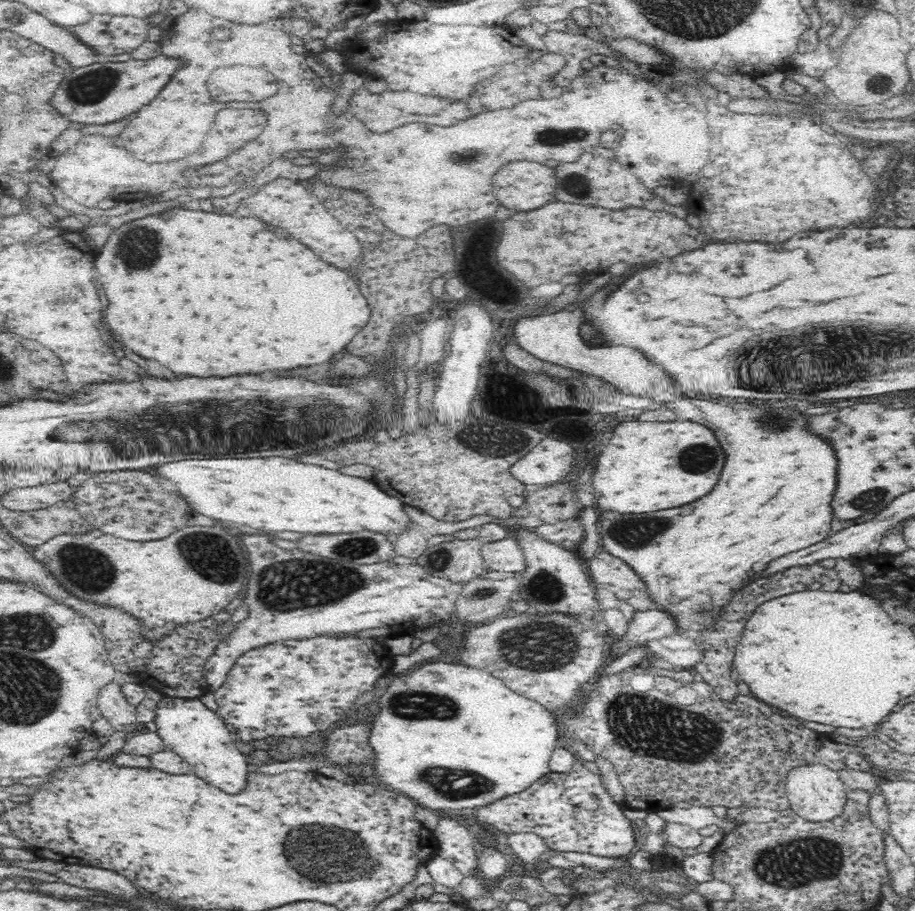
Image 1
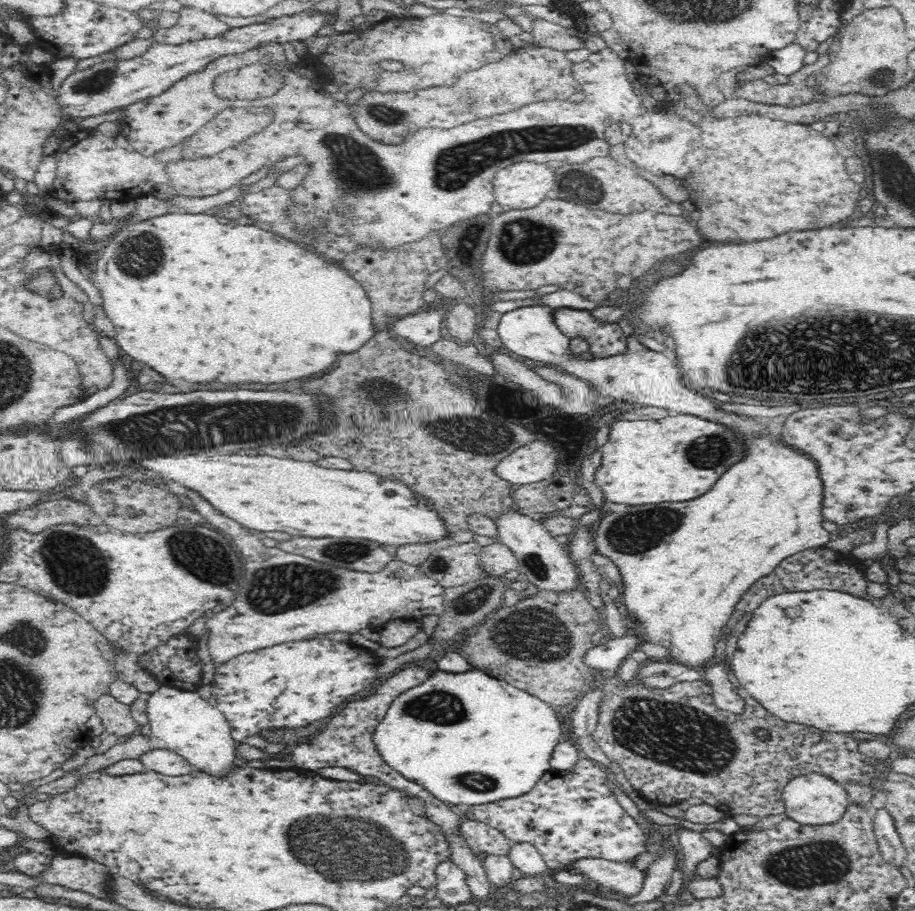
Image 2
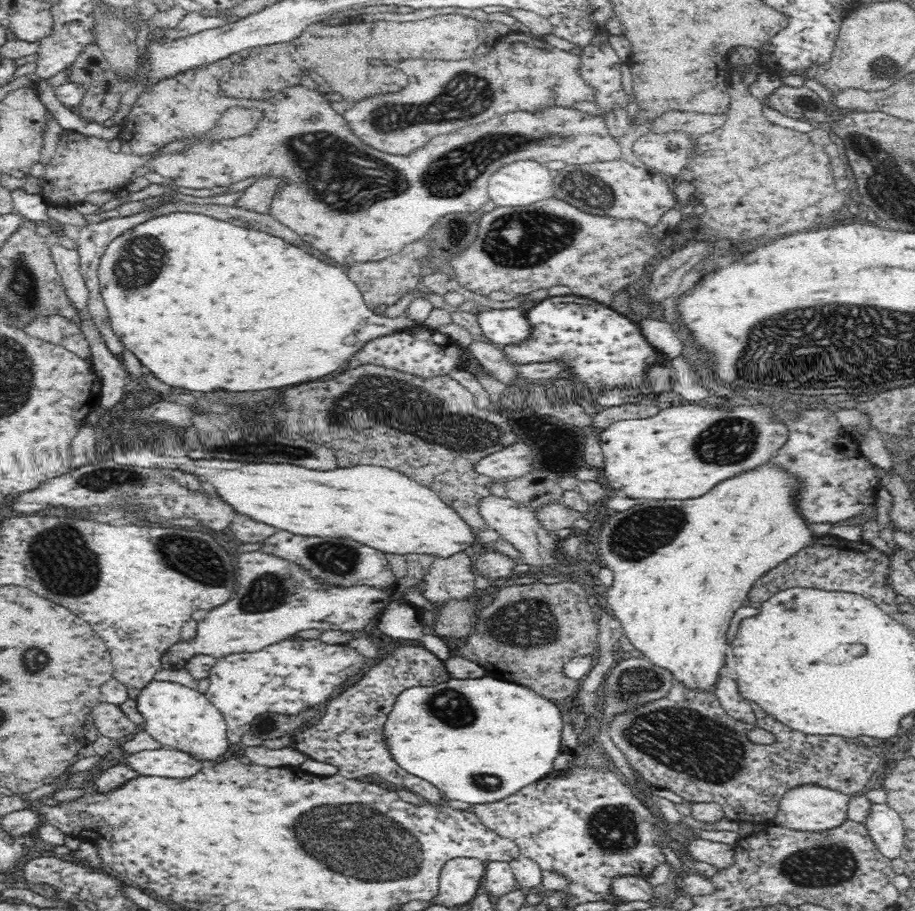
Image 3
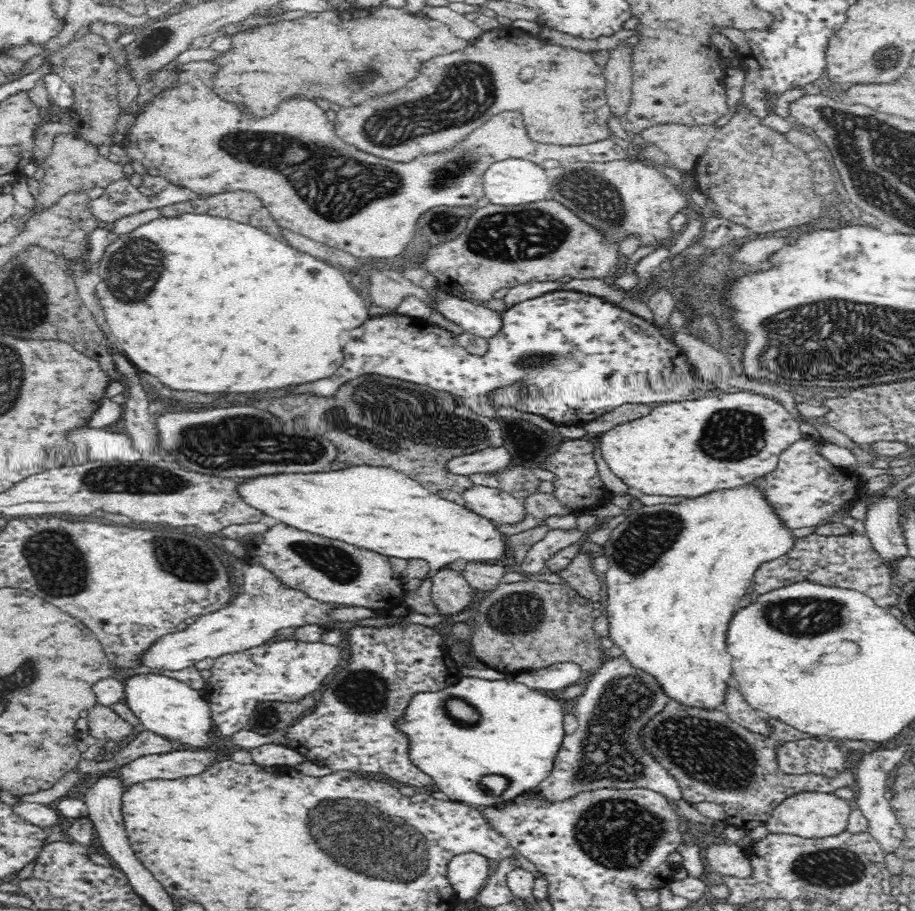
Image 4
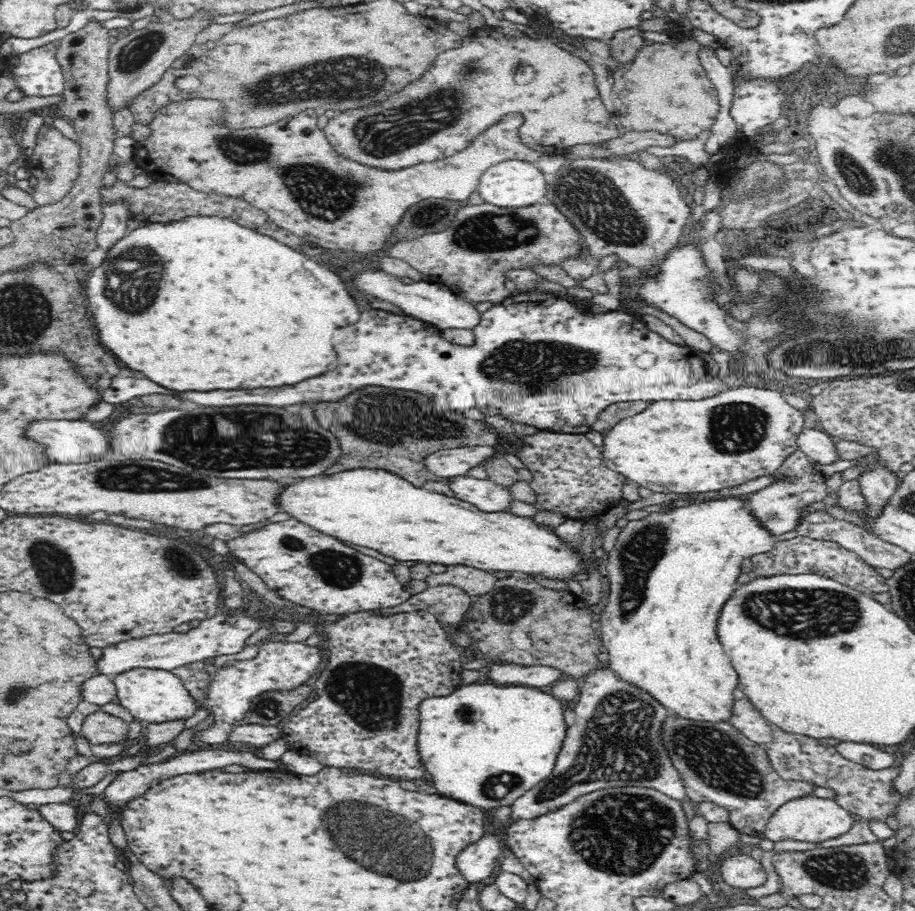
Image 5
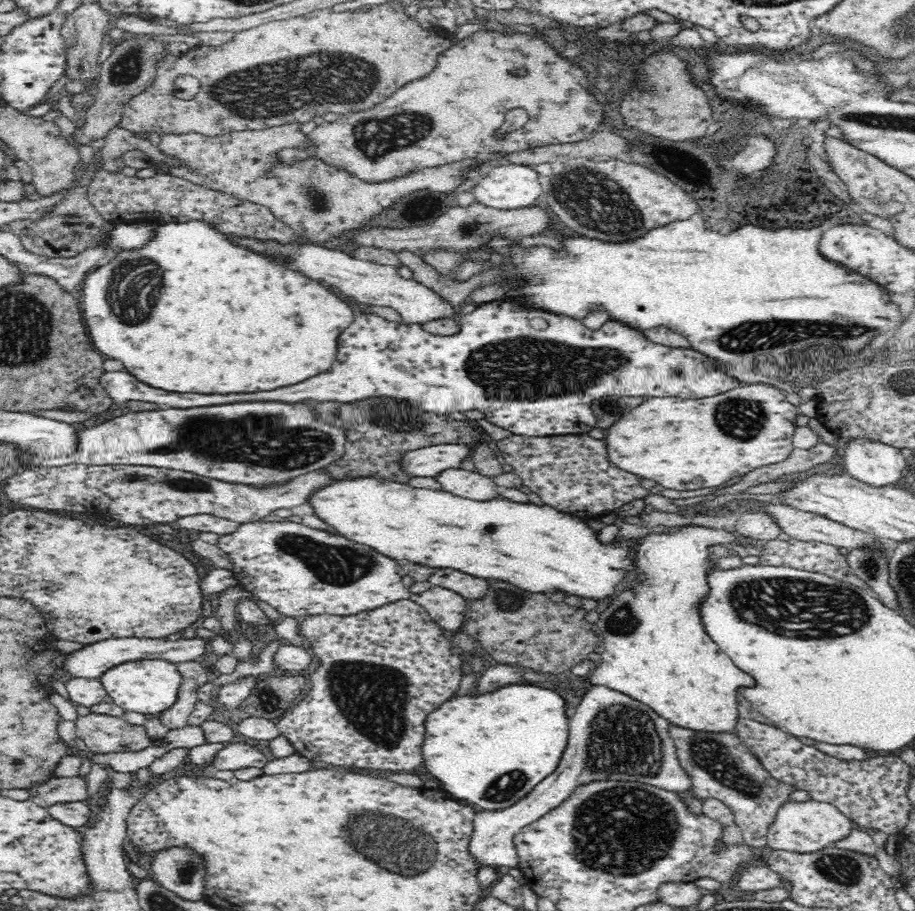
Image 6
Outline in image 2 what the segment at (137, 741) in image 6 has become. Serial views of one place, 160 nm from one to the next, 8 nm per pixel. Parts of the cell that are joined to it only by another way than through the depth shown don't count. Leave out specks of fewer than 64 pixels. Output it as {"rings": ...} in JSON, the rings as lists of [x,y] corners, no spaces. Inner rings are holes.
{"rings":[[[102,694],[93,703],[93,708],[106,732],[129,736],[139,731],[140,725],[131,716],[129,706],[118,701],[113,694]]]}

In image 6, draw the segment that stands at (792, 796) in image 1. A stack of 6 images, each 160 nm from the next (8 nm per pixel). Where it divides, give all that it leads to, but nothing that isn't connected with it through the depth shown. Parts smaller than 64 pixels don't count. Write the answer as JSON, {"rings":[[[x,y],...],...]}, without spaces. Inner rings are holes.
{"rings":[[[812,798],[804,802],[788,801],[777,810],[774,822],[766,831],[767,846],[770,846],[770,850],[816,852],[846,838],[853,830],[852,823],[836,805],[826,801]]]}

